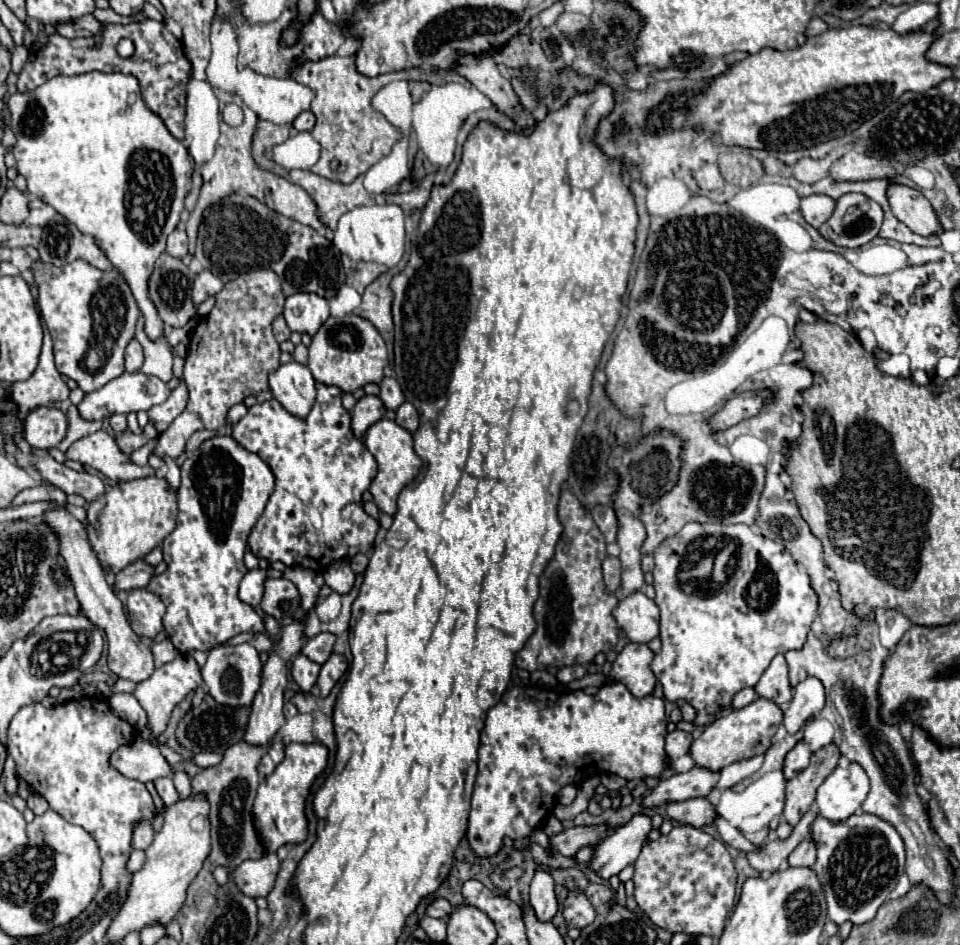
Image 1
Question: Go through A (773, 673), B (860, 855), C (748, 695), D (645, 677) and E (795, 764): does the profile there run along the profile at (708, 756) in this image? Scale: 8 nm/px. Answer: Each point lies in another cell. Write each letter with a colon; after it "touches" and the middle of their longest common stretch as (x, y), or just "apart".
A: touches (770, 700)
B: apart
C: touches (745, 706)
D: apart
E: apart

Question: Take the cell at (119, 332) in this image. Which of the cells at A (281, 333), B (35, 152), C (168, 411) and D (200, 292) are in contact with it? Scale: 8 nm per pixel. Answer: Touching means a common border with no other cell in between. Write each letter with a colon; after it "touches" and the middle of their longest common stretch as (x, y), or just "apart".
A: apart
B: touches (129, 289)
C: apart
D: apart

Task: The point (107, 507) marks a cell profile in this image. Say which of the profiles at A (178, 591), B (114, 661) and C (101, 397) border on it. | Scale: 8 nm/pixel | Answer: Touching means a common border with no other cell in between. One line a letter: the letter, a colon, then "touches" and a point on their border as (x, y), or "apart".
A: touches (175, 520)
B: touches (93, 549)
C: apart

